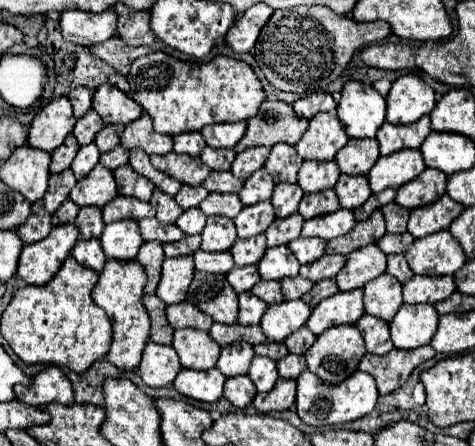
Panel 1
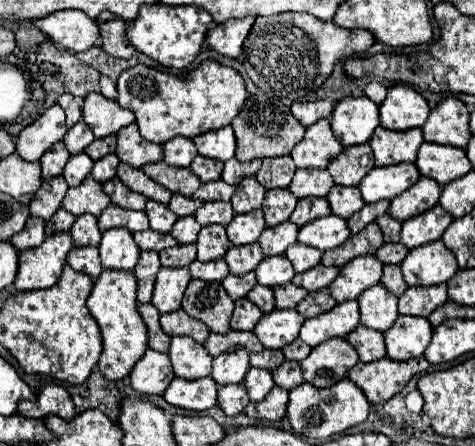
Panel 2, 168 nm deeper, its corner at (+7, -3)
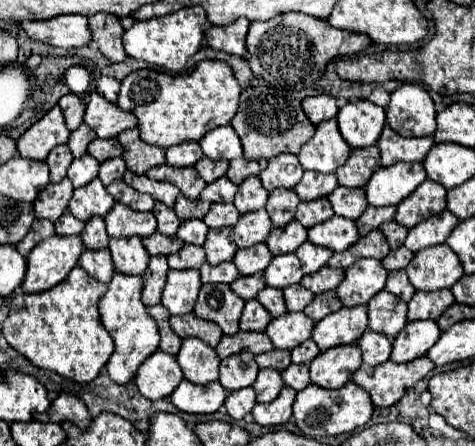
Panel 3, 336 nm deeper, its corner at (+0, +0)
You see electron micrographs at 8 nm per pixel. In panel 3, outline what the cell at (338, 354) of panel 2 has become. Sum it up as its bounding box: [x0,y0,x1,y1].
[310,345,362,389]

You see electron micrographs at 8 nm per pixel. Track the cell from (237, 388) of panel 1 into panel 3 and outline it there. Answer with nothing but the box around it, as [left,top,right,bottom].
[224,387,256,421]

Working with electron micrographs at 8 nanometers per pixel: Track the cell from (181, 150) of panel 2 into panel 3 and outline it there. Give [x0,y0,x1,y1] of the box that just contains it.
[166,143,202,167]

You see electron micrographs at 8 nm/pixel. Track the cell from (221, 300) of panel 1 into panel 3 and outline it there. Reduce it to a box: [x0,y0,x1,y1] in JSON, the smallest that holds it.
[194,285,244,335]

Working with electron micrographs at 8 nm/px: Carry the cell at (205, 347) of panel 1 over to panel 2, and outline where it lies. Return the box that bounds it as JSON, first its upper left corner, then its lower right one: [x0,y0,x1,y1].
[169,336,213,380]

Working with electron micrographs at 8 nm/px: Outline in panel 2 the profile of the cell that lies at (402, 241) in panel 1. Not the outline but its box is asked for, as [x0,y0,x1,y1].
[377,242,407,264]

